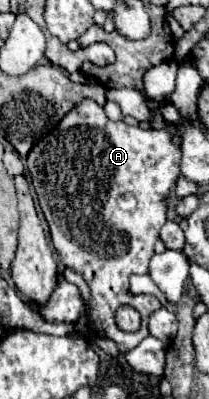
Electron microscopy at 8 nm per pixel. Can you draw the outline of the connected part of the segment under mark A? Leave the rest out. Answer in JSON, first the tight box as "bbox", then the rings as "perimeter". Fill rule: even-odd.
{"bbox":[27,100,181,354],"perimeter":[[[81,100],[77,106],[73,106],[73,110],[69,110],[61,120],[59,124],[47,134],[47,138],[41,138],[33,148],[31,152],[27,154],[27,170],[31,174],[31,182],[33,182],[33,188],[37,192],[37,198],[39,198],[39,204],[41,204],[41,210],[47,218],[47,224],[49,224],[49,230],[51,230],[51,242],[59,254],[59,260],[65,264],[65,268],[71,268],[73,272],[81,274],[83,280],[89,284],[91,288],[91,332],[97,334],[97,336],[105,336],[105,338],[111,338],[119,350],[123,350],[123,354],[131,348],[135,348],[145,336],[149,336],[149,330],[147,330],[147,320],[149,320],[149,314],[155,312],[157,308],[161,308],[159,300],[155,296],[133,296],[127,286],[129,286],[129,276],[131,274],[147,274],[149,272],[149,260],[151,256],[155,254],[153,252],[153,246],[155,242],[159,240],[159,230],[161,226],[167,222],[167,198],[169,198],[169,192],[171,188],[175,186],[177,178],[179,178],[179,162],[181,162],[181,146],[173,140],[173,134],[167,130],[167,128],[161,128],[161,130],[153,130],[153,128],[139,128],[139,126],[129,126],[125,122],[113,122],[105,116],[105,110],[93,102],[93,100]],[[121,306],[131,306],[135,308],[139,314],[141,314],[141,328],[137,332],[123,332],[117,322],[115,322],[115,312],[117,308]]]}

